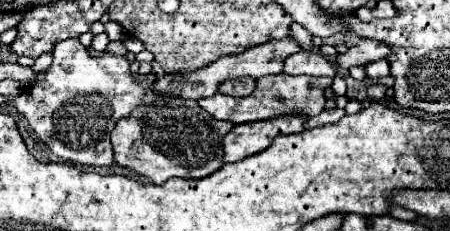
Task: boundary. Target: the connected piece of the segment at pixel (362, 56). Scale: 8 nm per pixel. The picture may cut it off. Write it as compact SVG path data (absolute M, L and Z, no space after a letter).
M362 39L358 45L350 47L348 53L340 55L336 59L336 65L344 67L344 69L350 69L352 65L368 65L372 61L386 59L390 55L390 51L392 49L386 43L380 43L376 39Z

